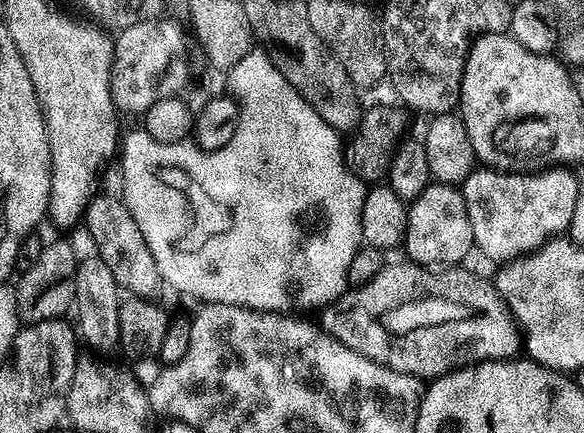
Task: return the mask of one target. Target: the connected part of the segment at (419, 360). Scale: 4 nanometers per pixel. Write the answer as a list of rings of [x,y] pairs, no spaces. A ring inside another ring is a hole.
[[[389,262],[378,277],[366,285],[349,289],[340,298],[323,308],[322,326],[342,345],[362,353],[378,365],[386,365],[398,373],[413,375],[421,381],[441,379],[460,367],[473,367],[489,359],[514,359],[522,351],[522,328],[512,316],[512,311],[496,291],[495,282],[483,279],[472,271],[463,271],[460,265],[443,269],[421,267],[419,263]]]

